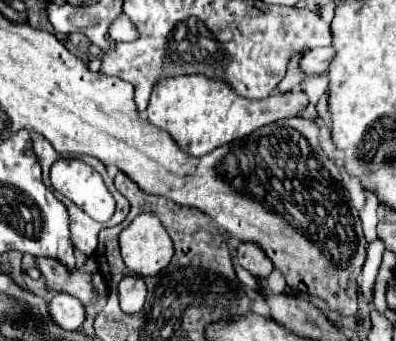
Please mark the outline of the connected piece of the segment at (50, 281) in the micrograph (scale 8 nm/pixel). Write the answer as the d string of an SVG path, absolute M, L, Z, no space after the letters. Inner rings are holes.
M36 258L36 266L46 278L46 286L50 290L66 292L78 298L84 306L98 302L98 294L92 284L92 274L98 270L96 260L88 260L82 268L68 270L62 262L54 258Z

